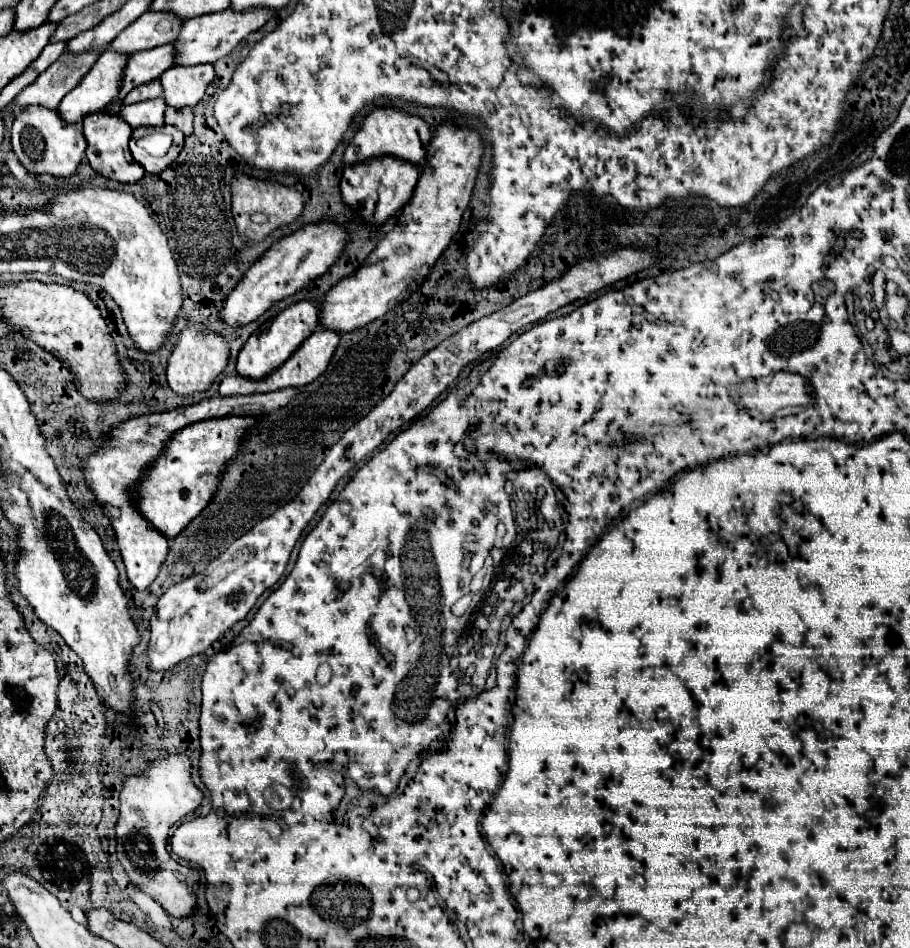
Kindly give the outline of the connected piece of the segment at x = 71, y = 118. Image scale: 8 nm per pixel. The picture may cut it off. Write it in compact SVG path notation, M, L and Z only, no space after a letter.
M106 50L98 60L96 64L90 68L90 72L80 80L80 84L68 92L64 96L64 100L60 102L58 110L60 110L60 116L66 120L66 122L72 122L76 124L78 120L82 120L86 114L90 112L100 112L104 110L104 106L112 100L116 100L116 94L120 92L120 82L124 78L124 66L128 64L128 56L116 52L116 50Z

